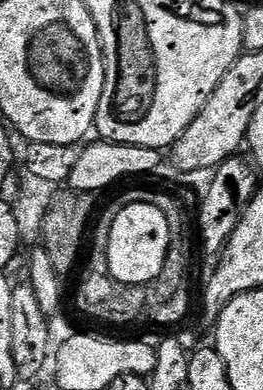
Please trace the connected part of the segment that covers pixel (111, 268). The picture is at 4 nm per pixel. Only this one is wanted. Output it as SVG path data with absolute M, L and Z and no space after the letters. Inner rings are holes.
M148 200L133 201L125 205L113 220L108 222L111 229L111 239L107 243L105 260L109 276L119 283L128 285L148 286L155 280L159 271L163 271L163 263L167 259L169 250L169 220Z

